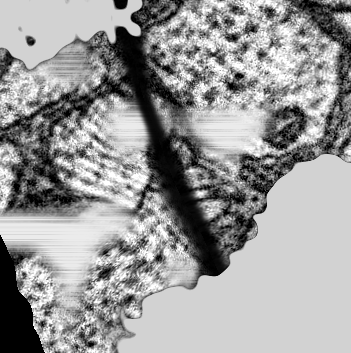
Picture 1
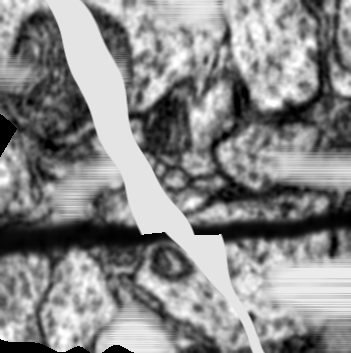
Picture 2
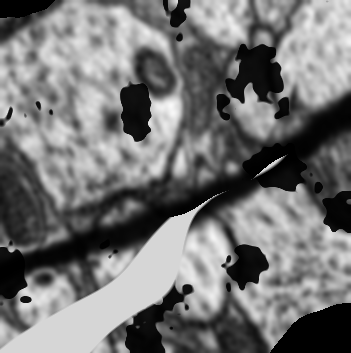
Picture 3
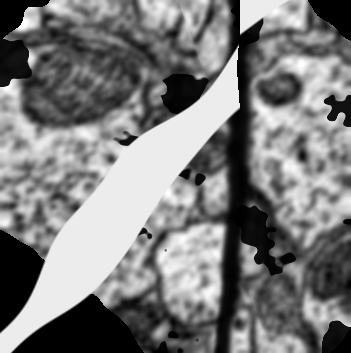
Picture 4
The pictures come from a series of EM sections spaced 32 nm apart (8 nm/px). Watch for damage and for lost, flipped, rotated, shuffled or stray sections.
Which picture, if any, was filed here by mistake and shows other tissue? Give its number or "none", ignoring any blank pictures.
none

